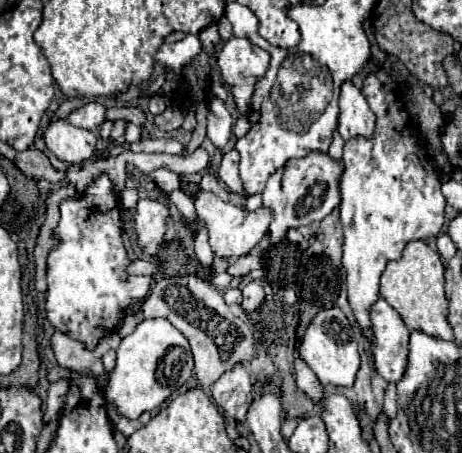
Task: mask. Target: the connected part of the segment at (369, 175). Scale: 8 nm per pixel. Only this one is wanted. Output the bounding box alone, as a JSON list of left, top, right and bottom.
[339,71,445,343]

